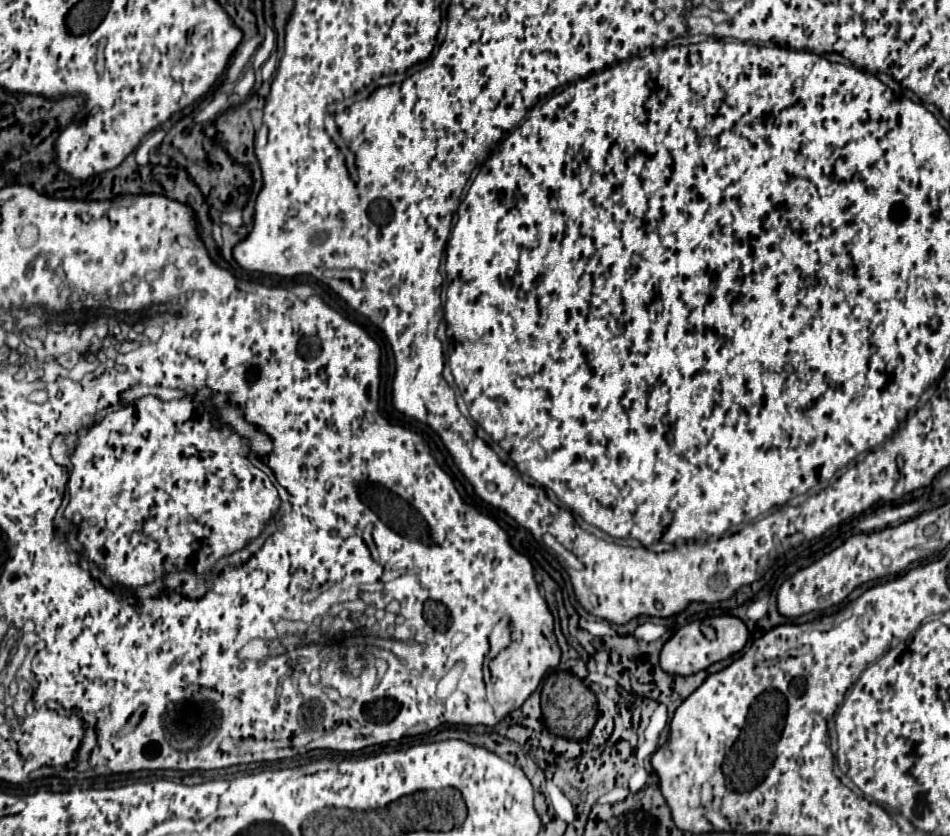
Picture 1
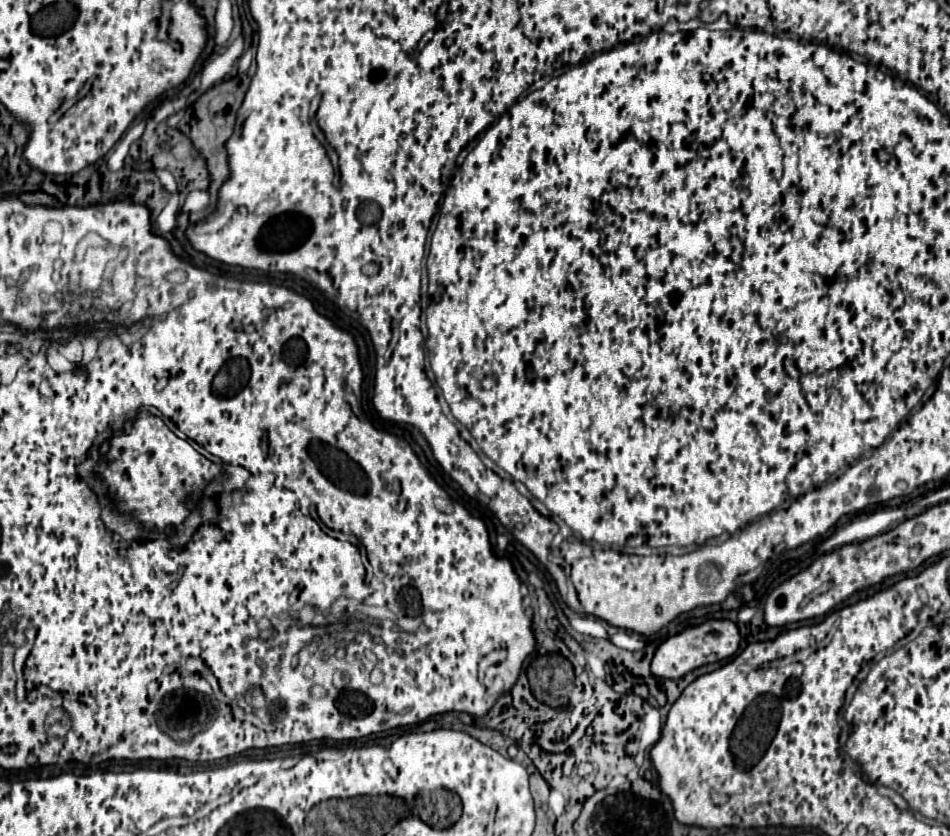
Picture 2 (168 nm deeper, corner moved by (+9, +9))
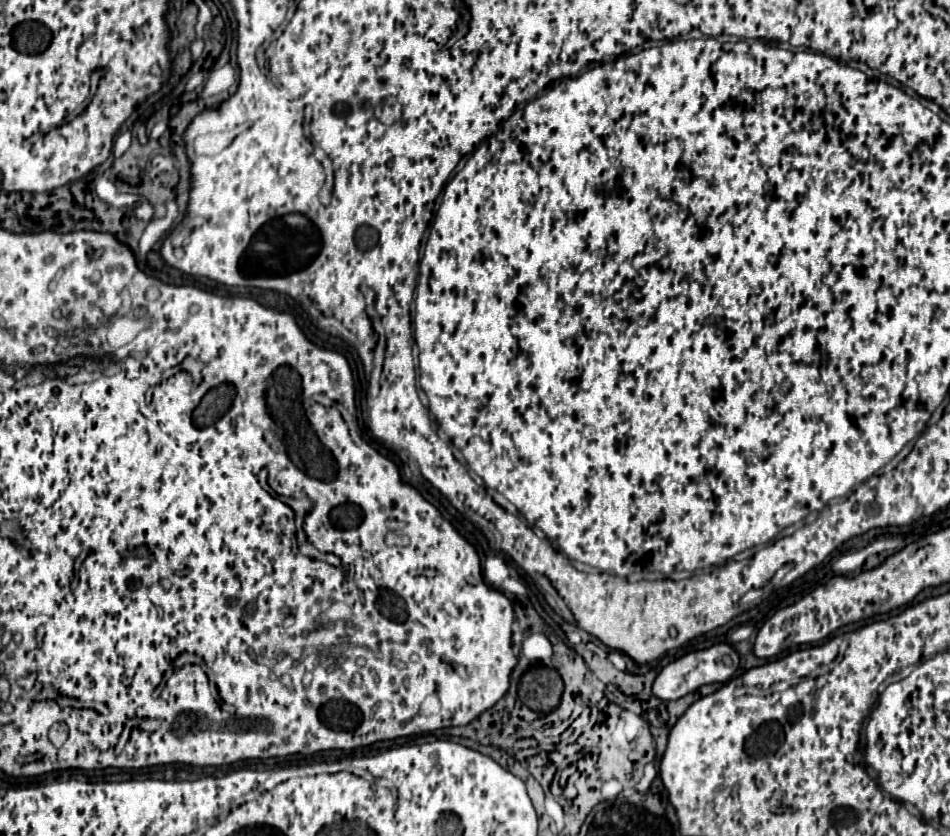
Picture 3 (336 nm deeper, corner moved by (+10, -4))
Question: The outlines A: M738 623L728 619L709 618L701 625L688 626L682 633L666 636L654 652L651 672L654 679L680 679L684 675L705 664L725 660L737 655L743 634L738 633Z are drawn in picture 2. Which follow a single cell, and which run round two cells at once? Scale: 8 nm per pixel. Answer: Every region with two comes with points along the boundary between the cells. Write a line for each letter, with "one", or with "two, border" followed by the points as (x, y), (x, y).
A: one

